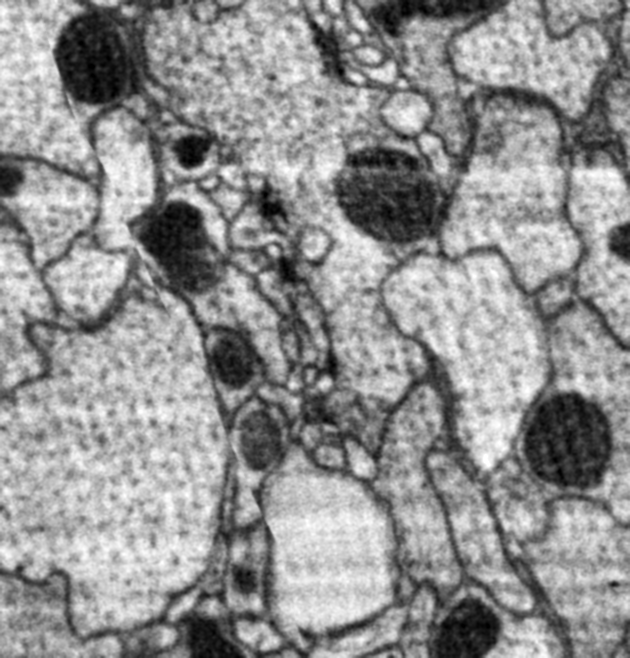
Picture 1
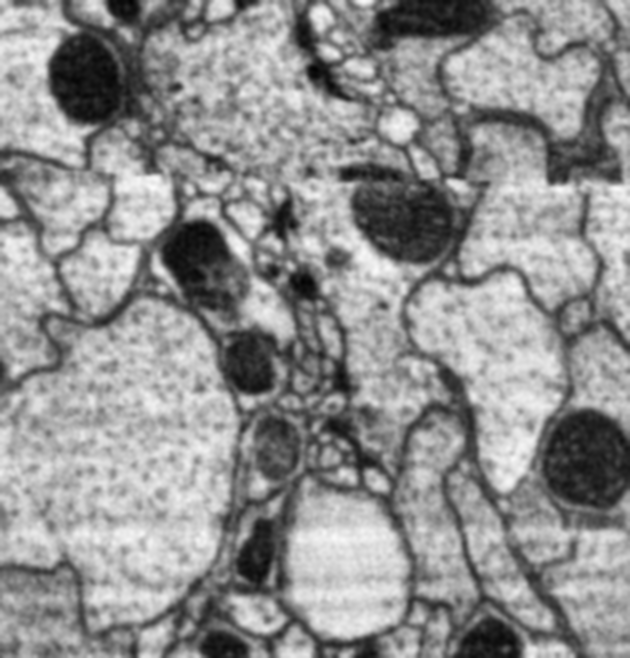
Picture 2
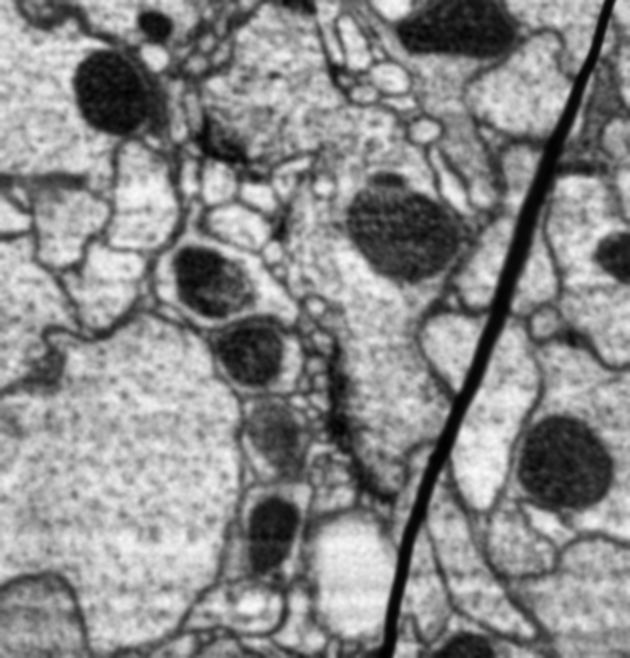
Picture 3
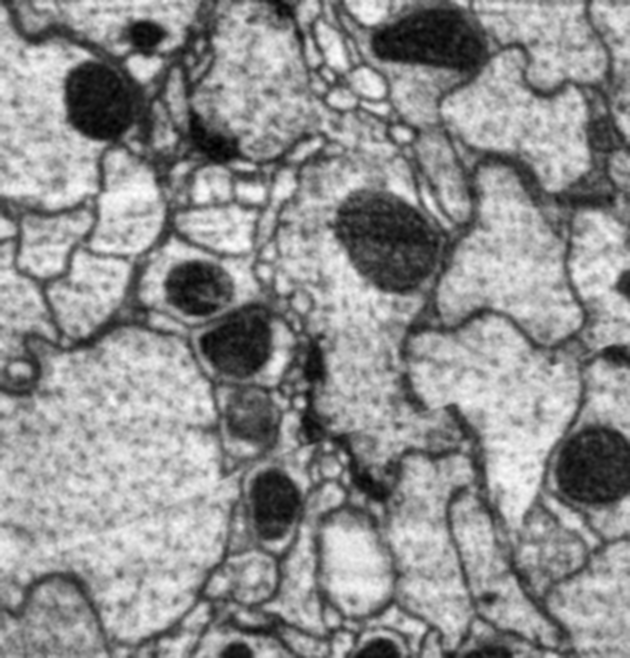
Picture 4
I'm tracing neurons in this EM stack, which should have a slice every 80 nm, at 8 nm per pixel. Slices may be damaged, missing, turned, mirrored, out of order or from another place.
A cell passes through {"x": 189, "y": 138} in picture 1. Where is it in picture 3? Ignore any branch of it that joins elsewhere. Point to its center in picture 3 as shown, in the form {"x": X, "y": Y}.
{"x": 220, "y": 183}

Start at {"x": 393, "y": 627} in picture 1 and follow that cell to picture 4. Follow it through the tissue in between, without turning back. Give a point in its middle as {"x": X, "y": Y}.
{"x": 378, "y": 654}

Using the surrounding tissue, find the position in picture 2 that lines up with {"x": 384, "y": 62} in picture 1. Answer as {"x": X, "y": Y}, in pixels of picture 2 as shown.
{"x": 376, "y": 75}

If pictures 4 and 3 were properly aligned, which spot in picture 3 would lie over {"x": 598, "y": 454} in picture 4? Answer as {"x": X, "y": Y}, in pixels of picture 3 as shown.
{"x": 565, "y": 453}

